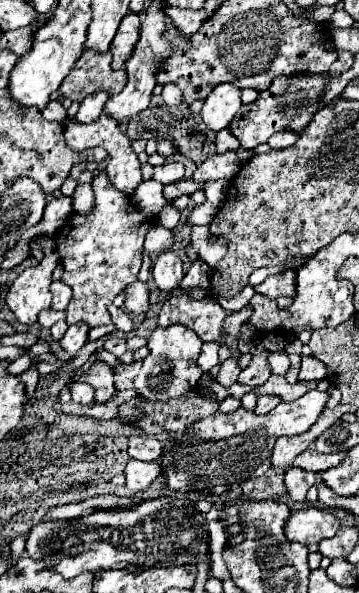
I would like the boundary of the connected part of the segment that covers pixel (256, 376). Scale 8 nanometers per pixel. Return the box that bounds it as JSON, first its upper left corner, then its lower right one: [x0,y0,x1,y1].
[237,350,271,386]

